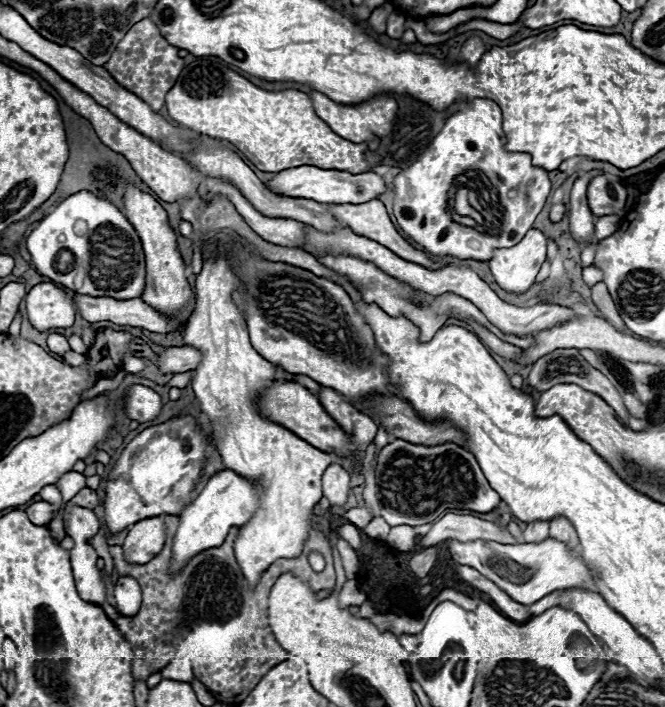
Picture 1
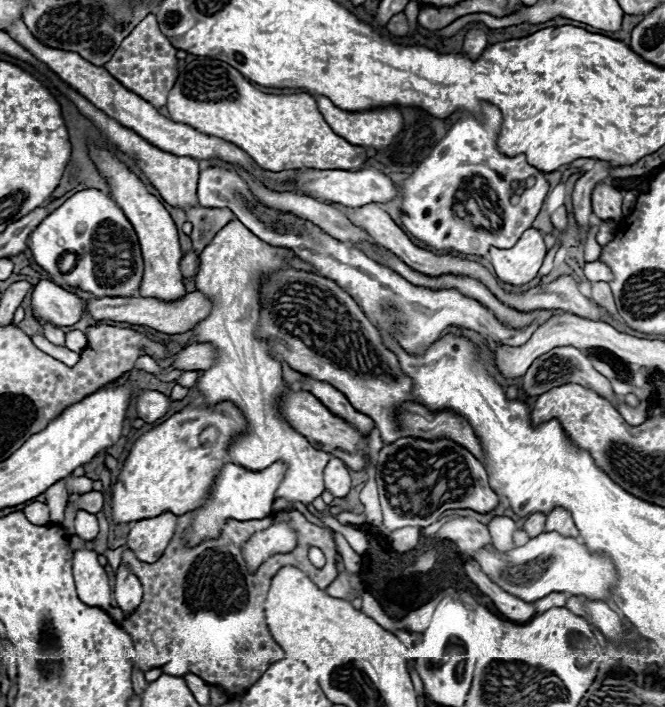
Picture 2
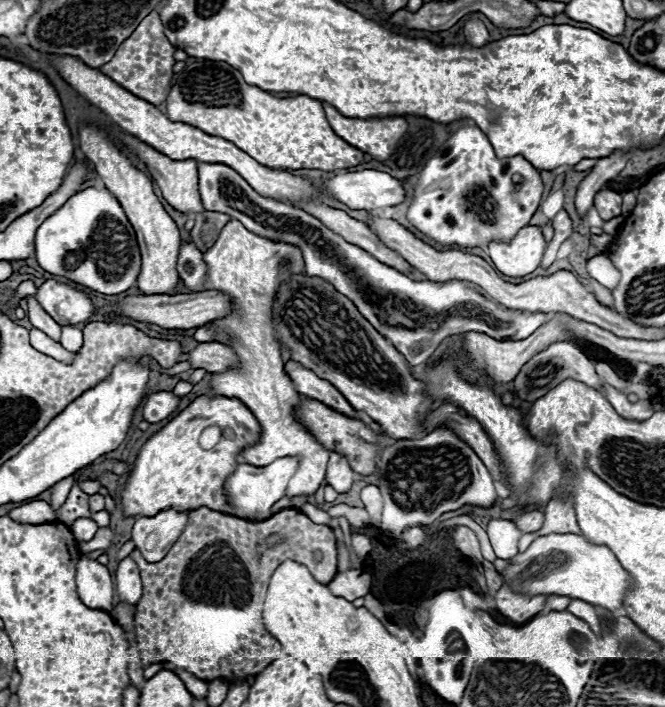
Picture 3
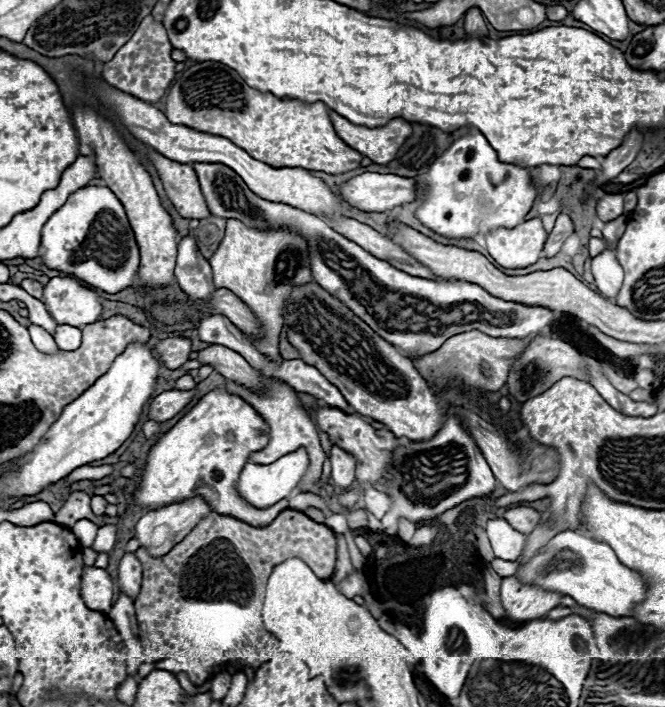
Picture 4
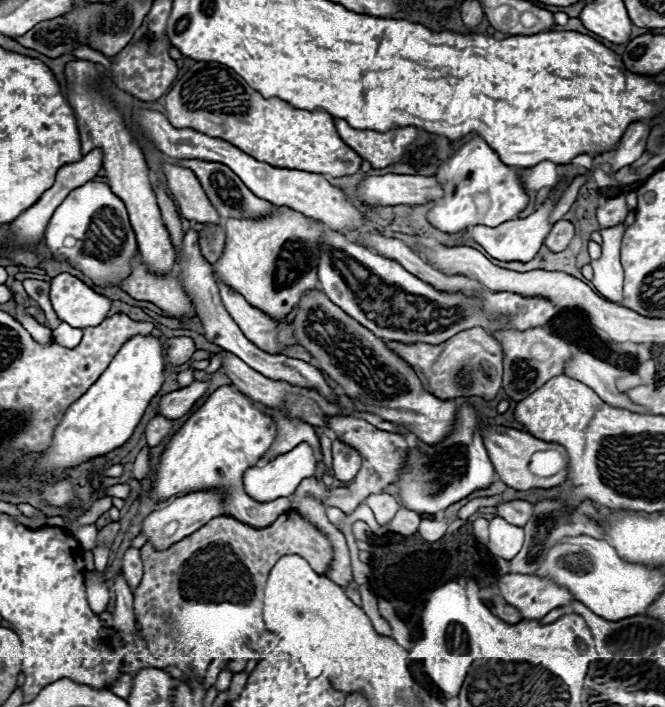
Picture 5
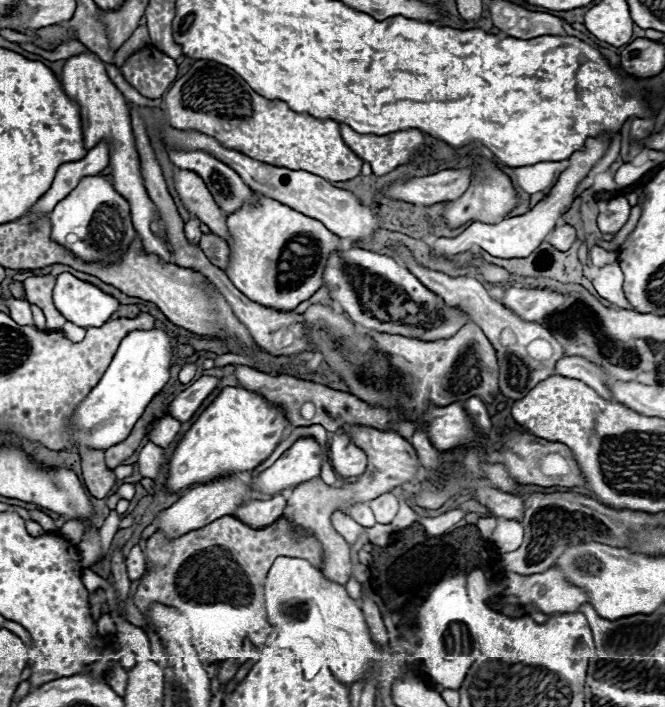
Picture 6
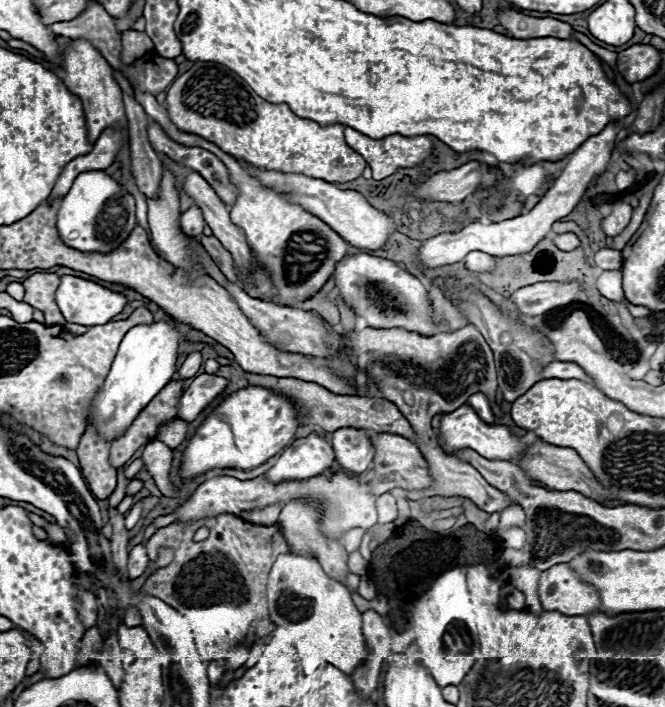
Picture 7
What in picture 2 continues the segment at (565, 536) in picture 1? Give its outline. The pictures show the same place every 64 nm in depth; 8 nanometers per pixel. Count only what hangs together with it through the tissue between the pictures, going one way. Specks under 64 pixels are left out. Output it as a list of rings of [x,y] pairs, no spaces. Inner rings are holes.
[[[556,508],[546,516],[546,530],[548,532],[558,532],[562,536],[578,538],[578,530],[576,530],[576,526],[572,522],[572,516],[562,508]]]

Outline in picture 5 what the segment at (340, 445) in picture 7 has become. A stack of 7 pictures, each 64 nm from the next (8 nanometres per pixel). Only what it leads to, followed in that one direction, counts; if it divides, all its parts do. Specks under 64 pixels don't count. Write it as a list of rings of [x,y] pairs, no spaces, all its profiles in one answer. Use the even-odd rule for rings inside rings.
[[[334,440],[332,444],[332,456],[334,456],[334,466],[332,466],[332,474],[336,480],[340,482],[350,482],[354,480],[354,476],[360,470],[362,458],[356,450],[352,450],[350,446],[344,446],[342,442]]]

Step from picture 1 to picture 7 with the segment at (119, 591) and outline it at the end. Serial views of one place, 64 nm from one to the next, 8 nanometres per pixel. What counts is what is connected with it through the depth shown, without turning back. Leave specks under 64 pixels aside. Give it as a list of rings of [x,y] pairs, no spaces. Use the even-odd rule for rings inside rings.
[[[142,544],[134,546],[132,552],[128,554],[128,576],[130,578],[138,578],[142,576],[142,572],[148,566],[148,556],[146,556],[146,548]]]

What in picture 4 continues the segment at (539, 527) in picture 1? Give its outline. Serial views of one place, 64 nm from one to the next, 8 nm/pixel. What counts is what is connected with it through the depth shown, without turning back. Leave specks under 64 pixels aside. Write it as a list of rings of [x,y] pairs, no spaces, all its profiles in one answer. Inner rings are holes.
[[[526,506],[508,508],[504,518],[512,524],[512,528],[516,528],[522,534],[532,532],[540,524],[540,514],[534,508],[526,508]]]

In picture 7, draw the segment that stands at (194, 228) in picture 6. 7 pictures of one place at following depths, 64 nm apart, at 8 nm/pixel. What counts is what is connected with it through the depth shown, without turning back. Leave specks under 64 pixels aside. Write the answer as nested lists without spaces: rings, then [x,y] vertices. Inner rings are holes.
[[[192,206],[190,210],[184,212],[184,224],[180,224],[180,226],[182,226],[182,230],[184,230],[188,236],[198,238],[198,236],[202,236],[204,224],[206,224],[206,222],[204,222],[204,218],[202,218],[202,214],[200,214],[200,208]]]

